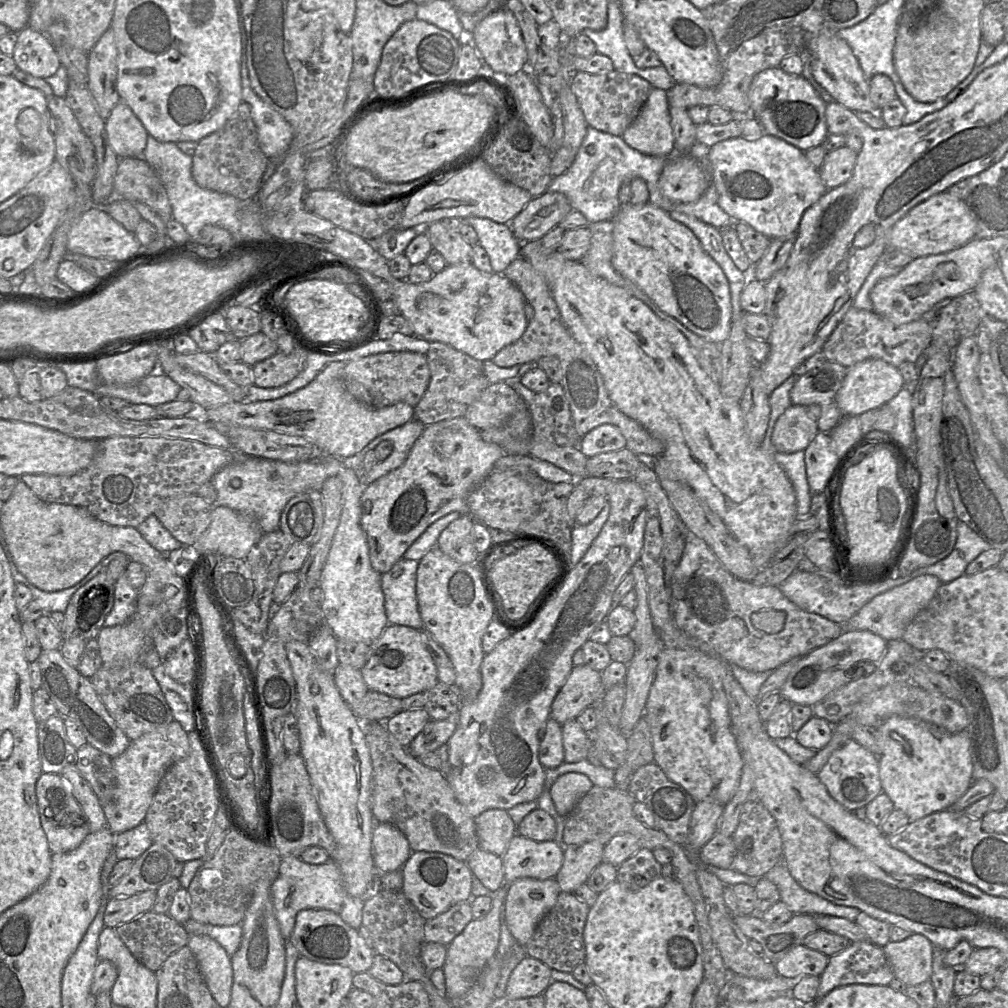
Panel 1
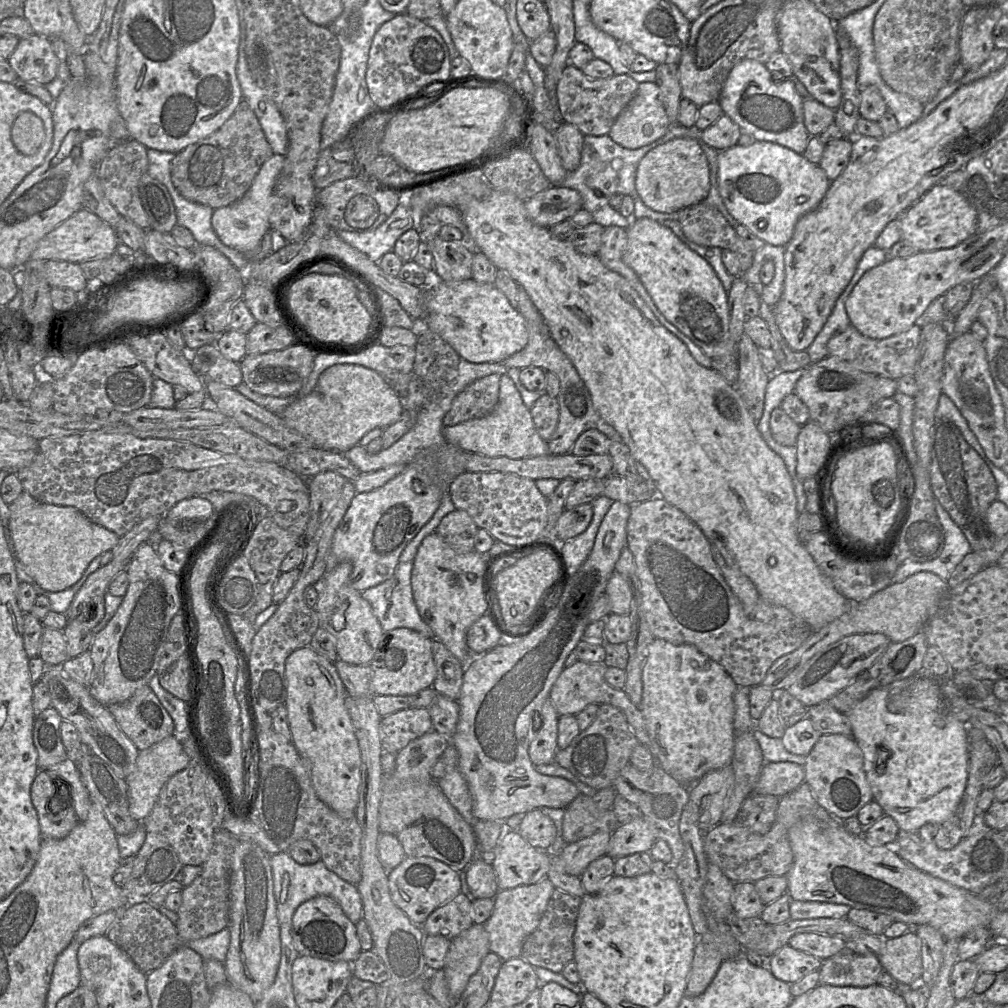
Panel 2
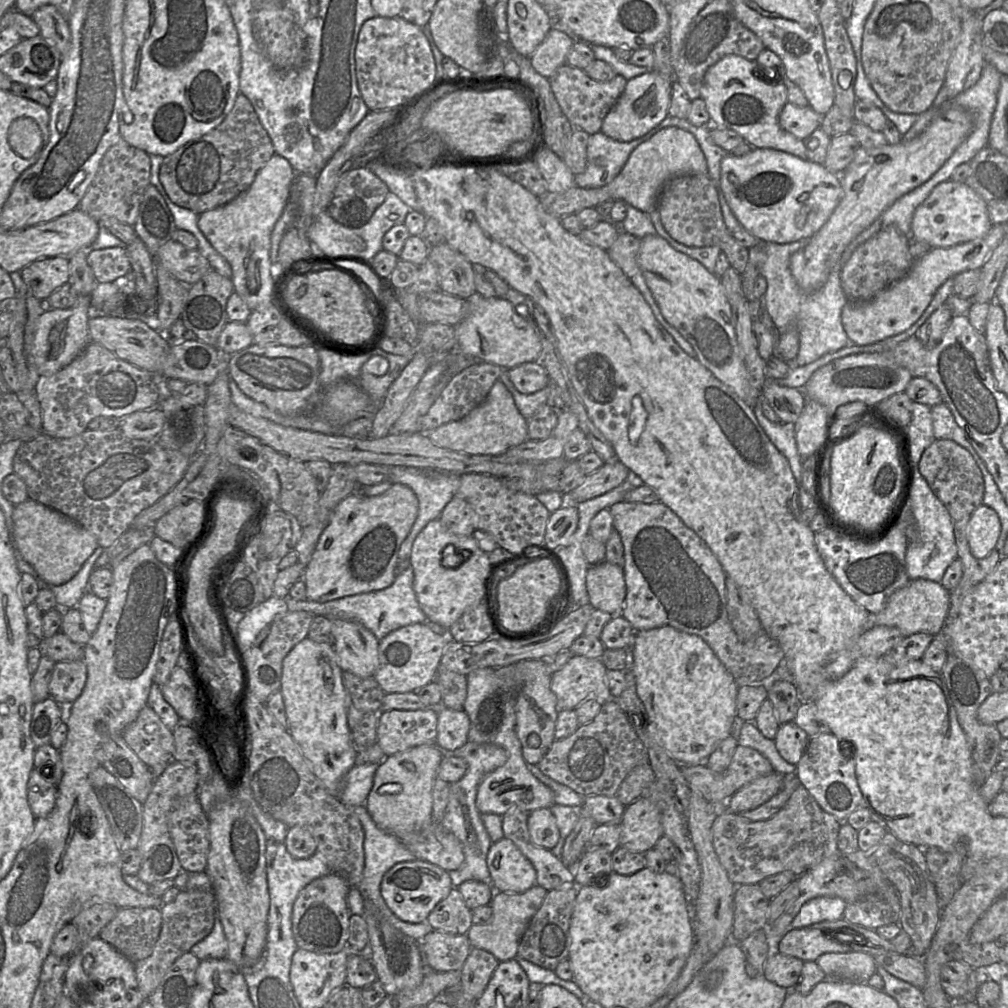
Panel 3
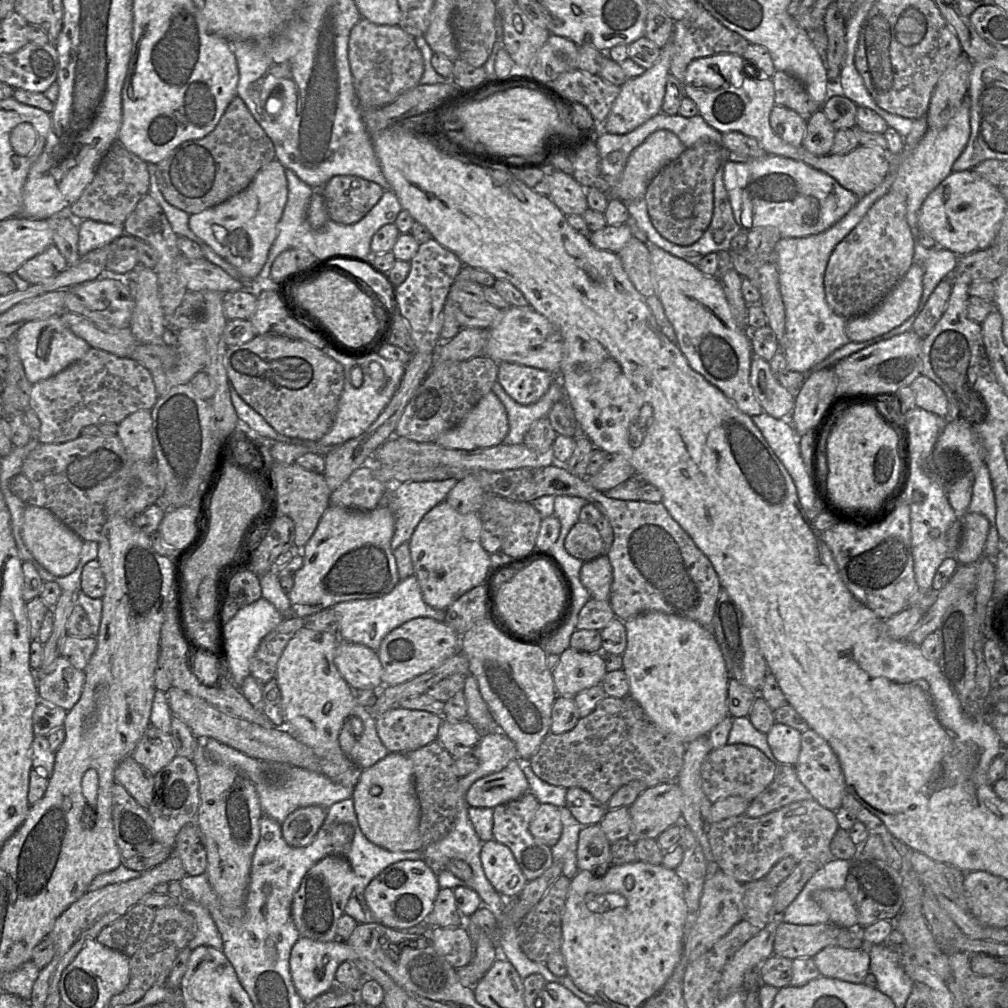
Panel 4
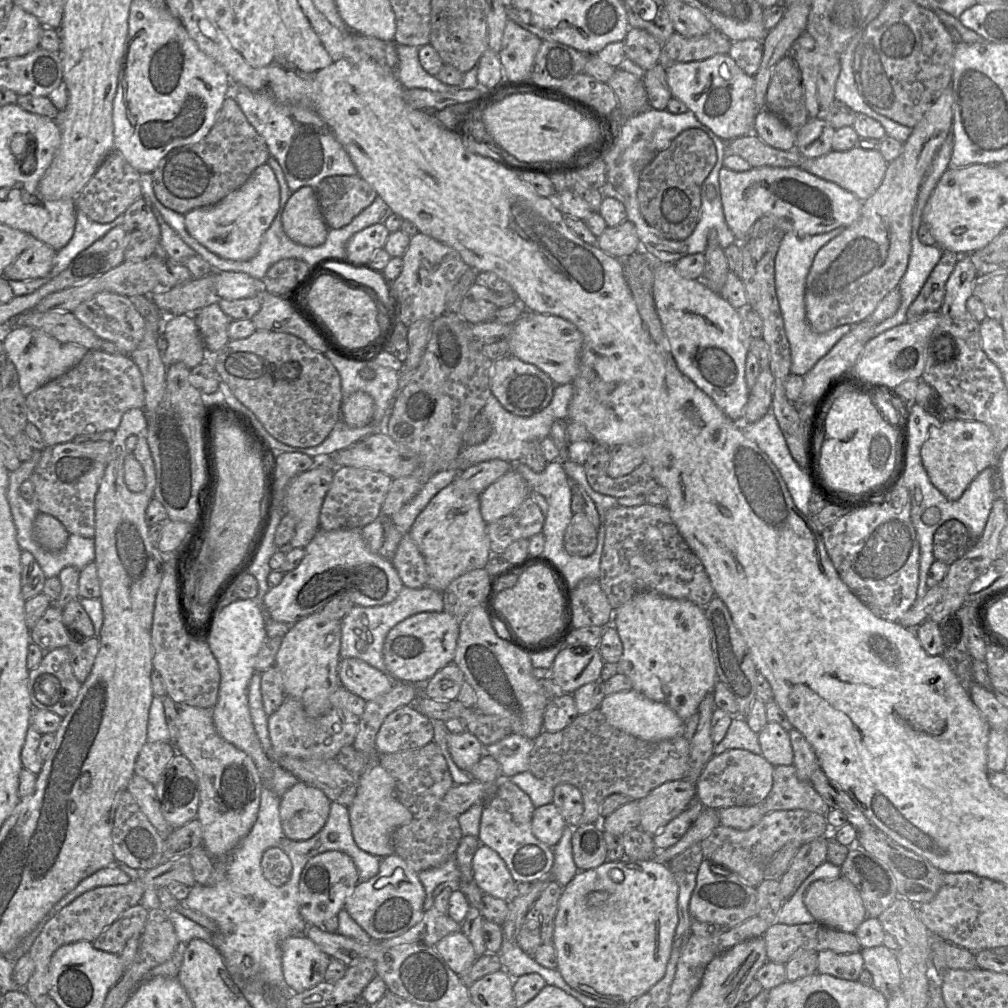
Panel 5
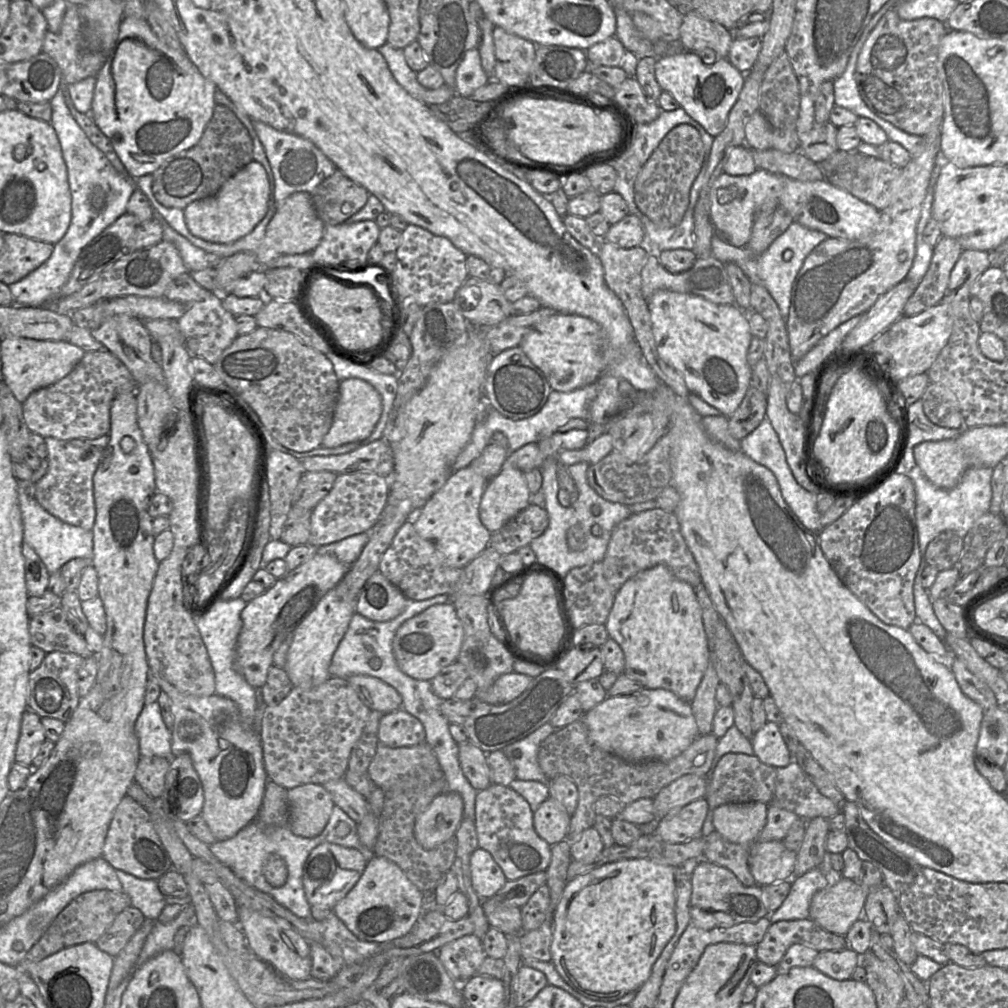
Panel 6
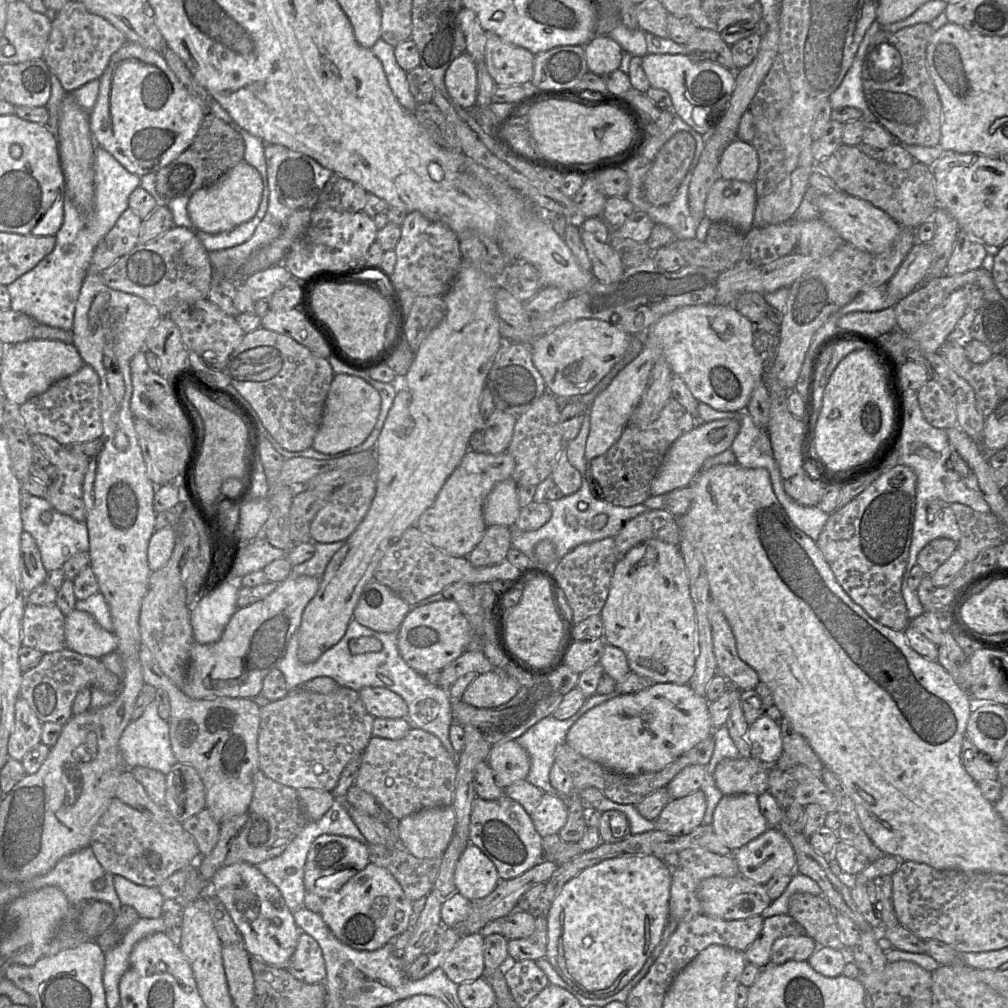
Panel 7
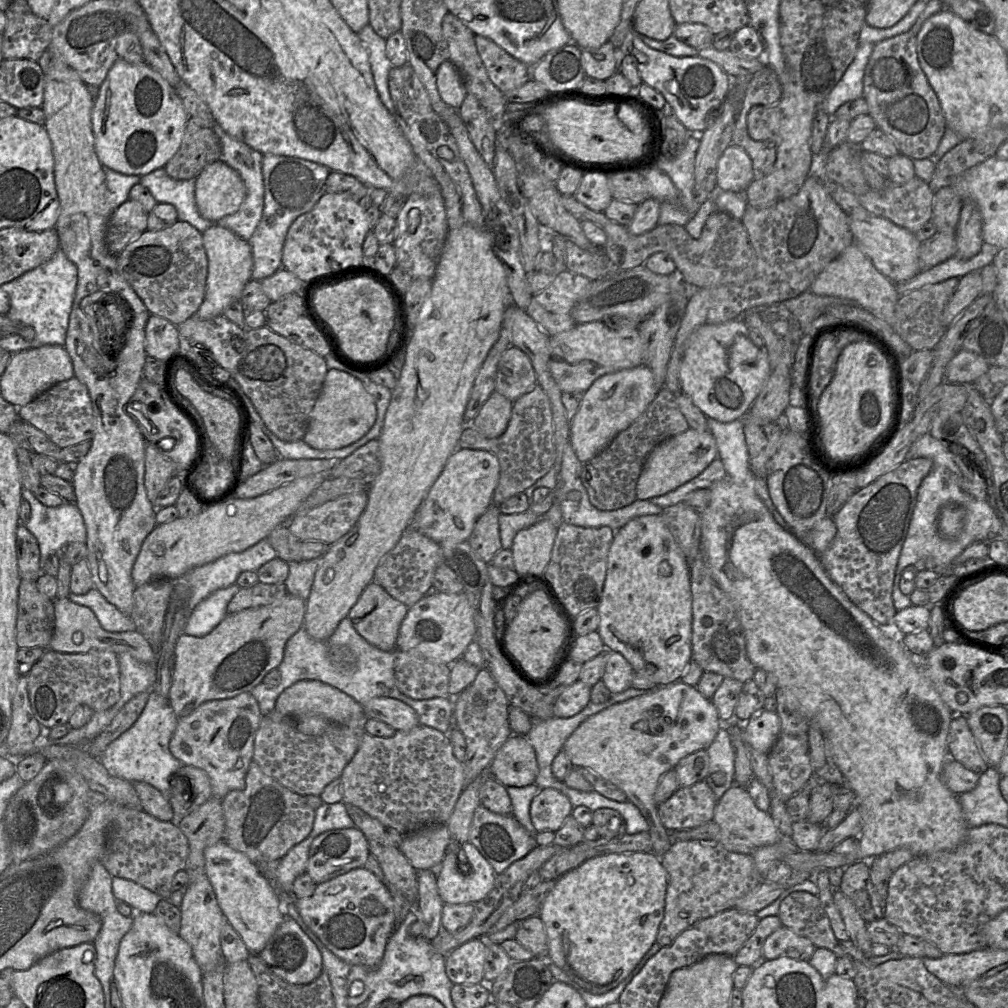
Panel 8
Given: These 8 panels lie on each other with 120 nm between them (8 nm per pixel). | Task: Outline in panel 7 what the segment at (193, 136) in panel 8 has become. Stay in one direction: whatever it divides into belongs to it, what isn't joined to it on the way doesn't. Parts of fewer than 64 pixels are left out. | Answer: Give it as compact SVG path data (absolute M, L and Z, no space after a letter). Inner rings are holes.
M206 111L190 146L169 165L156 172L157 192L165 200L190 197L195 191L214 183L243 161L244 154L245 144L241 134L212 112Z

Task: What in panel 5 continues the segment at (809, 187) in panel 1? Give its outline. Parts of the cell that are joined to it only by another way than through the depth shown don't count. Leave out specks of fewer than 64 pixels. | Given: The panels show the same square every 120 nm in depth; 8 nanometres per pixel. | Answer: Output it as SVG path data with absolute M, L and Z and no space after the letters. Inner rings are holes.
M723 166L719 186L725 220L738 243L748 237L752 225L762 216L772 217L785 233L815 235L850 226L862 209L862 201L852 192L800 167L761 166L737 172Z

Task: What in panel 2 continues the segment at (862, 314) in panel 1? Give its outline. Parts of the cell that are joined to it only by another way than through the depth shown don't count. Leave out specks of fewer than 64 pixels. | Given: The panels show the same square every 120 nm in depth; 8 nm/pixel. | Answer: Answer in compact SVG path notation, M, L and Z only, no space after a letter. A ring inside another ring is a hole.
M914 324L909 330L884 339L874 339L860 333L853 325L834 335L827 344L828 355L850 362L865 372L898 380L914 375L918 361L918 344L922 326Z

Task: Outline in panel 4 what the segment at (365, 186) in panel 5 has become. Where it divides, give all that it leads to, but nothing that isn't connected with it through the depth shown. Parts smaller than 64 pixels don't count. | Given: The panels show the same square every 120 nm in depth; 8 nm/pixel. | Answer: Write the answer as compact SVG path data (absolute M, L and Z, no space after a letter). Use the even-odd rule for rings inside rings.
M353 175L333 176L321 188L329 219L339 224L358 222L383 192L379 184Z

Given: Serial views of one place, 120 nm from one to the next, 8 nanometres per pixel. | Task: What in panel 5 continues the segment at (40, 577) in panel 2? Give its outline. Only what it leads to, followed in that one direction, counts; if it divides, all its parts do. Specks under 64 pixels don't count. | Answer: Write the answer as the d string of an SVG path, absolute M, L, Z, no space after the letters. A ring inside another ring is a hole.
M39 512L34 520L33 535L44 549L58 551L65 547L70 534L57 518Z

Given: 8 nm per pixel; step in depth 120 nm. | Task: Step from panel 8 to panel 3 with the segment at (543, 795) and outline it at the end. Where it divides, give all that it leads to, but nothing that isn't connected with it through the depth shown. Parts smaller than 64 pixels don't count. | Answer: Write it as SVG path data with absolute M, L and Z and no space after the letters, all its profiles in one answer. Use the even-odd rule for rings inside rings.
M540 808L529 813L528 831L533 844L545 849L552 849L560 839L556 818L549 808Z

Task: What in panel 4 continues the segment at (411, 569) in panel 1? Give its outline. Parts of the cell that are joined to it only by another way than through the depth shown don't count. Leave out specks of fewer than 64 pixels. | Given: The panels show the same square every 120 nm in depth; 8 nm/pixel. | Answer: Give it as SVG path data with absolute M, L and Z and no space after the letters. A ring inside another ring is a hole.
M415 574L400 580L387 594L375 598L343 601L332 606L339 621L339 639L363 644L377 651L382 639L393 629L405 622L417 618L428 617L444 622L446 610L435 609L423 600L418 579Z

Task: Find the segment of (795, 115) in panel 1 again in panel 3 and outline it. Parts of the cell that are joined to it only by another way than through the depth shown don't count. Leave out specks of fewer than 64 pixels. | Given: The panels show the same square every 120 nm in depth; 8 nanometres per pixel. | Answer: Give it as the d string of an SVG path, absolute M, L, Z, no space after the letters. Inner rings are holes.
M727 55L709 67L704 75L700 98L706 103L711 122L719 128L738 132L752 148L771 148L806 158L804 141L784 130L778 122L780 111L788 103L787 88L783 82L771 81L770 78L764 78L765 75L769 74L765 74L755 60L751 61L738 55Z

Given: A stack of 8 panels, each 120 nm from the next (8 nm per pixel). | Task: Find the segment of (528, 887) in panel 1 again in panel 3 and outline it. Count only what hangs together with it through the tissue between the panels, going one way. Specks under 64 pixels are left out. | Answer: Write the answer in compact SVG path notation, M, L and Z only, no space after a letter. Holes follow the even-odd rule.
M535 885L523 893L506 893L495 891L492 901L492 916L484 925L472 924L467 937L472 948L483 949L491 953L499 962L515 959L518 945L526 931L528 924L539 910L547 891Z

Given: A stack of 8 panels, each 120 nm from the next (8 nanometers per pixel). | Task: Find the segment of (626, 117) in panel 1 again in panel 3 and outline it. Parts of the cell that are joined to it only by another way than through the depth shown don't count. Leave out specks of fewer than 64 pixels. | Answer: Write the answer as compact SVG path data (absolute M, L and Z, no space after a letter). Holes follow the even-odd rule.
M565 63L558 67L548 78L551 90L568 121L574 128L581 129L589 135L601 131L602 123L626 87L626 80L616 75L610 81L596 81L583 69Z

